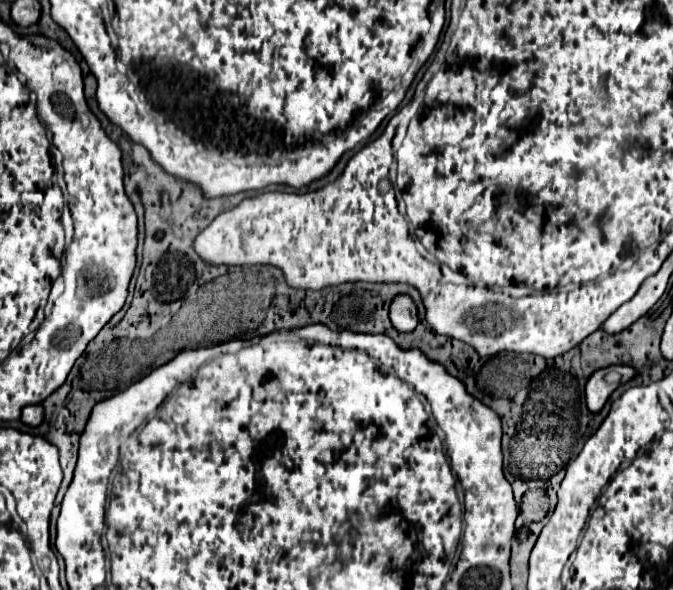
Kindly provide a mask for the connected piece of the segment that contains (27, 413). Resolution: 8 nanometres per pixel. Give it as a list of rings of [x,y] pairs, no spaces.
[[[27,406],[23,408],[23,414],[21,414],[21,420],[29,426],[39,426],[41,420],[43,420],[43,406]]]

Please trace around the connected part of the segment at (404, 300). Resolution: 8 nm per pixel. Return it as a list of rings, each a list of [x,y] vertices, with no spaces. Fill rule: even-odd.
[[[399,294],[391,302],[391,314],[389,314],[393,326],[399,332],[411,332],[417,326],[417,306],[407,294]]]

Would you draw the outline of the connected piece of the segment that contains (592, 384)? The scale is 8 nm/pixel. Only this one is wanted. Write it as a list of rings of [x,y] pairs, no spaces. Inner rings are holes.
[[[609,366],[599,372],[595,372],[585,388],[585,398],[587,398],[587,408],[591,412],[599,412],[607,398],[625,382],[637,376],[637,370],[631,366]]]

